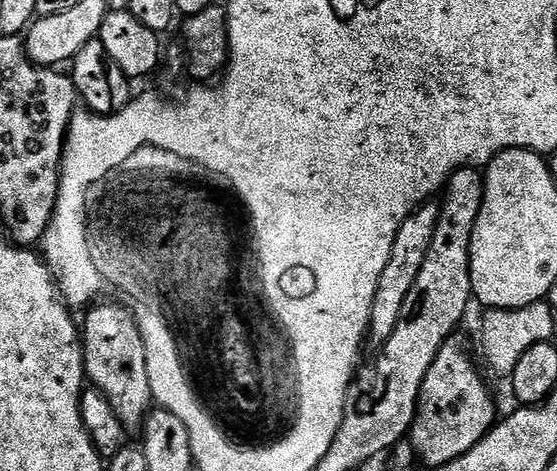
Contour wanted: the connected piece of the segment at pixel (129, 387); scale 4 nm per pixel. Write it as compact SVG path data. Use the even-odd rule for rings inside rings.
M118 302L95 303L86 314L86 324L84 320L80 328L82 356L86 360L86 379L108 398L126 429L141 429L152 411L155 398L148 378L146 343L140 334L138 323L129 308Z

